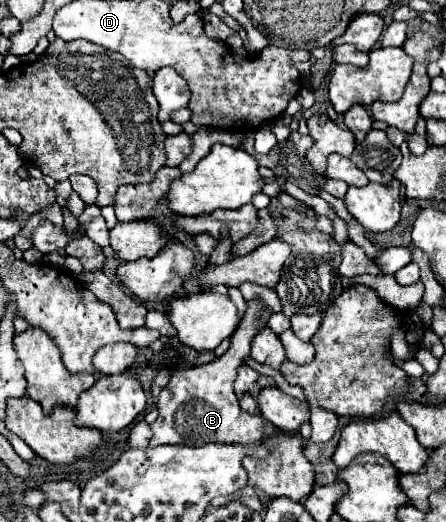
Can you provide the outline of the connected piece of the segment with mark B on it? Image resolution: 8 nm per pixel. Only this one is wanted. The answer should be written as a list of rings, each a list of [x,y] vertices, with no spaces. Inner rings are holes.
[[[263,299],[247,301],[247,311],[239,329],[231,335],[231,347],[215,361],[191,369],[175,371],[167,387],[157,397],[159,417],[151,425],[153,437],[149,445],[187,445],[201,447],[207,443],[257,443],[263,439],[263,419],[261,415],[245,413],[239,407],[239,401],[233,391],[237,379],[237,369],[245,365],[245,359],[251,355],[251,341],[267,325],[271,317],[269,307]]]

